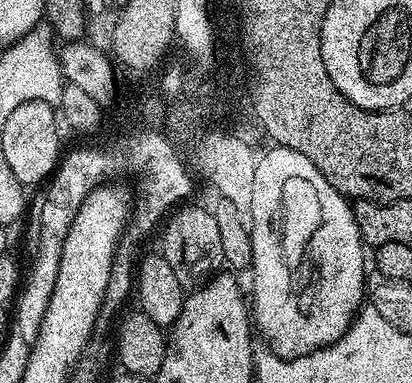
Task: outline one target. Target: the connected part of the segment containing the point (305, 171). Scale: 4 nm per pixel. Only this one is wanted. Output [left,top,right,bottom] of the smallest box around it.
[250,146,366,358]

